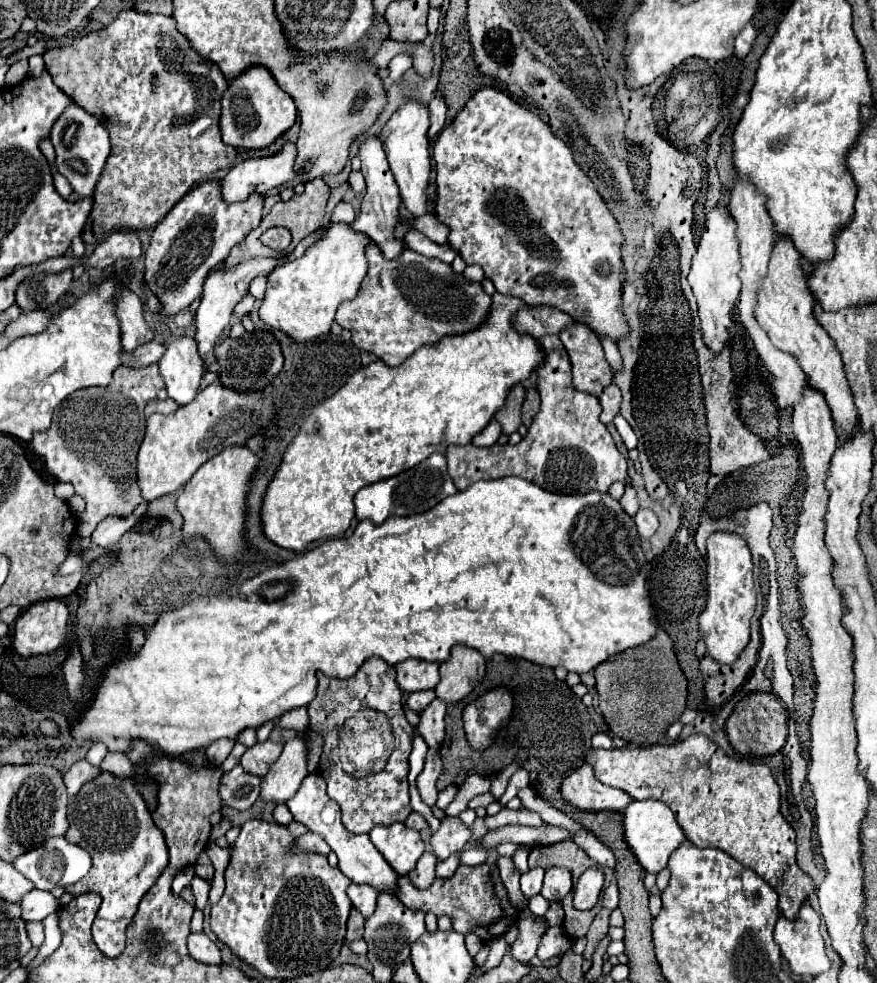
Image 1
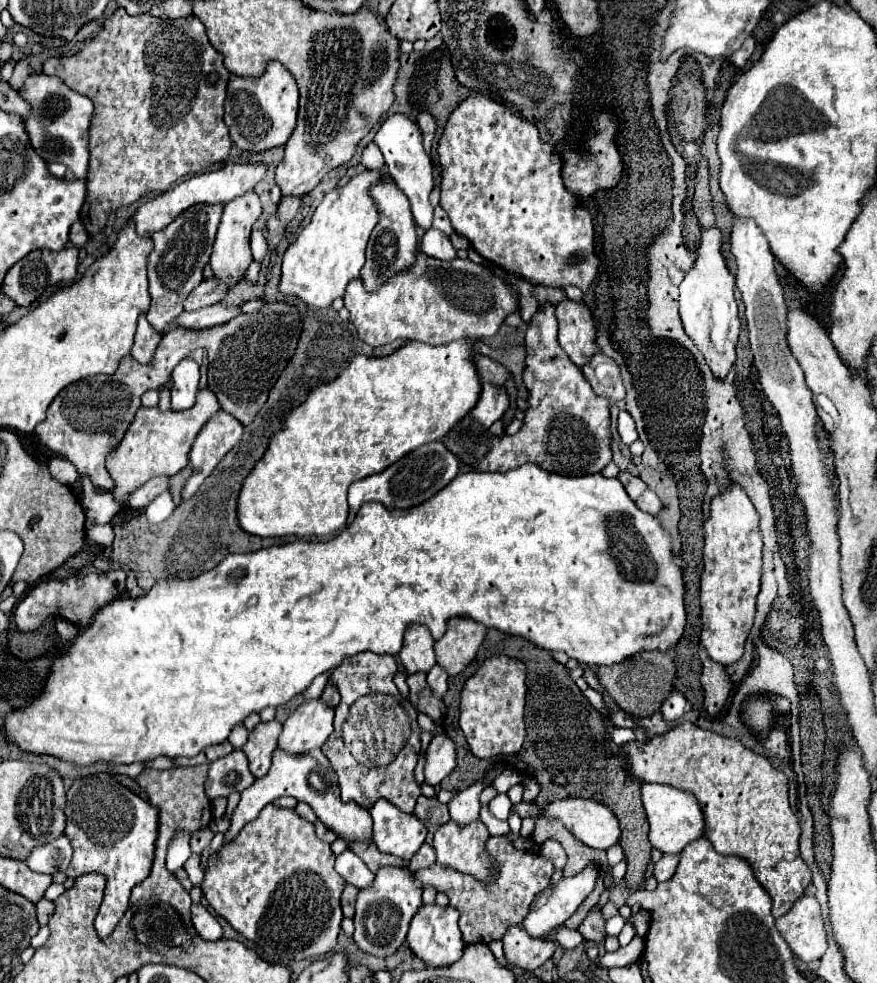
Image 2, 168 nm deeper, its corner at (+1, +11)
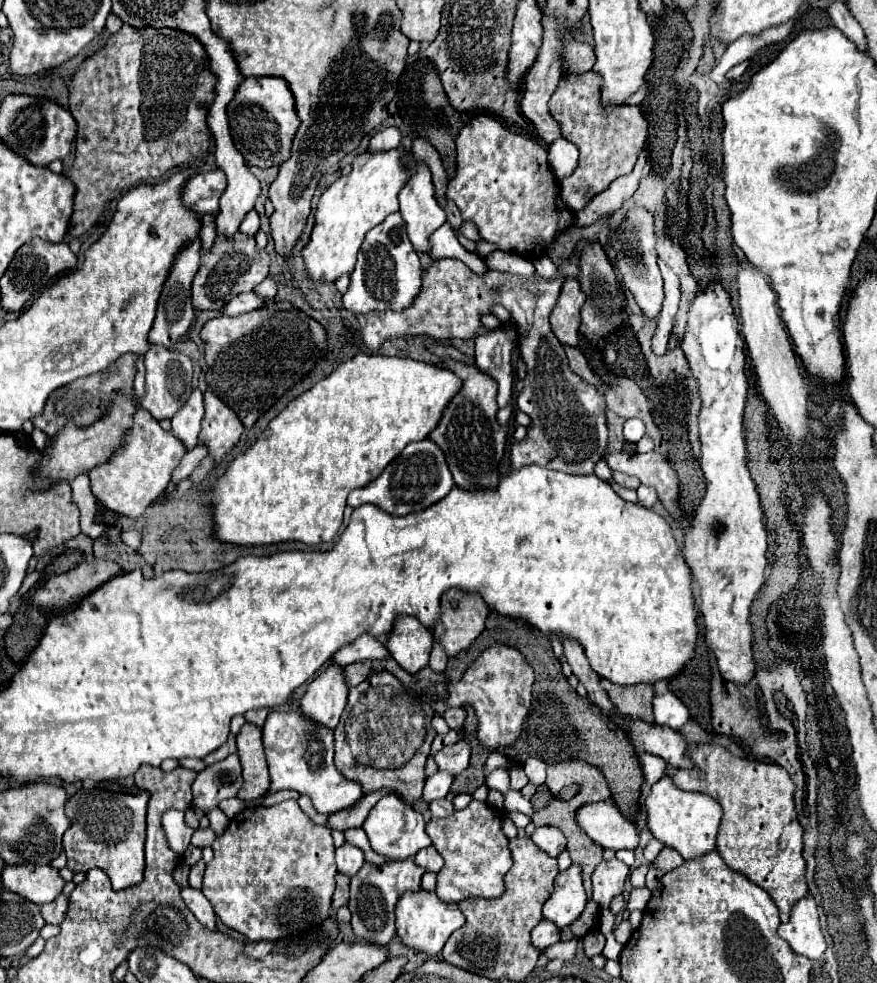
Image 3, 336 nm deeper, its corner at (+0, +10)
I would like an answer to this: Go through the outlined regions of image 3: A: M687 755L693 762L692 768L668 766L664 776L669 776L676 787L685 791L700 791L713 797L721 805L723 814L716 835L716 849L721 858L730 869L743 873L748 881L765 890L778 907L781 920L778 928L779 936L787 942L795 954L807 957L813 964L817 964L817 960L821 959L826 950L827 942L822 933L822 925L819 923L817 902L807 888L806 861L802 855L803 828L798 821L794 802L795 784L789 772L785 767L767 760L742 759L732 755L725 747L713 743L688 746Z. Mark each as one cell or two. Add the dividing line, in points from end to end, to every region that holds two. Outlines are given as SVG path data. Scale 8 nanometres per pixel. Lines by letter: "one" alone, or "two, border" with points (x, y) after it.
A: two, border (808, 894), (803, 896), (790, 909), (788, 919), (781, 922)

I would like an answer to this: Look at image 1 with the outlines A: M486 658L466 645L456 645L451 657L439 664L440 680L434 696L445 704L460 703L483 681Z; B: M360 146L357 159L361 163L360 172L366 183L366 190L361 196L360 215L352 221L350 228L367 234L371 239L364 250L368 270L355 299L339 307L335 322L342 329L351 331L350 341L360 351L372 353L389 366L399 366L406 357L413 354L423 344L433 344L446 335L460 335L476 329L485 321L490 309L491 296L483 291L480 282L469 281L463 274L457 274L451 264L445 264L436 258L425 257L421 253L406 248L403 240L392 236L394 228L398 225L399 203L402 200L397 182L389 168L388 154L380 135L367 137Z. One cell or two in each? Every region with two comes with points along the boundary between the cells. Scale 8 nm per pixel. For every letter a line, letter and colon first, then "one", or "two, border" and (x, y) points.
A: one
B: two, border (371, 240), (378, 244), (380, 251), (387, 258), (392, 258), (405, 248)

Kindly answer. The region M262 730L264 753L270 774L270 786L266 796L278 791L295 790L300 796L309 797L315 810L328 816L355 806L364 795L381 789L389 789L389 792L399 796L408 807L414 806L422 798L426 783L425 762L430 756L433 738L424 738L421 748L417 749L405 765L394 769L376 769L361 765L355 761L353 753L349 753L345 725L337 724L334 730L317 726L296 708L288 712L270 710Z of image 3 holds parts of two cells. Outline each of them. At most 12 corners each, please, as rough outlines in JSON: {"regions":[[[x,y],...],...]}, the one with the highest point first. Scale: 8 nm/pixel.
{"regions":[[[296,708],[262,730],[266,796],[295,790],[328,816],[362,799],[334,763],[333,730]],[[345,725],[333,730],[334,763],[364,795],[381,789],[414,806],[426,783],[433,738],[405,765],[376,769],[349,753]]]}

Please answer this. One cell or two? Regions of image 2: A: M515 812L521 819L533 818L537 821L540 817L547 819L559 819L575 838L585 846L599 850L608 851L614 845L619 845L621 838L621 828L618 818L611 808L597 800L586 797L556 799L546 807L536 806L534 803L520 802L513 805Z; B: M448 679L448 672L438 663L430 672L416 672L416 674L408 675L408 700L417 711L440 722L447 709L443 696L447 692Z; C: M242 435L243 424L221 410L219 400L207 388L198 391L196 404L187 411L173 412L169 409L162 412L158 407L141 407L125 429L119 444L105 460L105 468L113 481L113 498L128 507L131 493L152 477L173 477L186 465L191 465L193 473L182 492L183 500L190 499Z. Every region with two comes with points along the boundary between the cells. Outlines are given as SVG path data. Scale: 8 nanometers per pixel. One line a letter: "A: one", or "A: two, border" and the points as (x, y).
A: one
B: two, border (427, 673), (427, 685), (435, 695), (442, 699)
C: two, border (220, 409), (201, 426), (195, 435), (189, 449), (189, 464)

